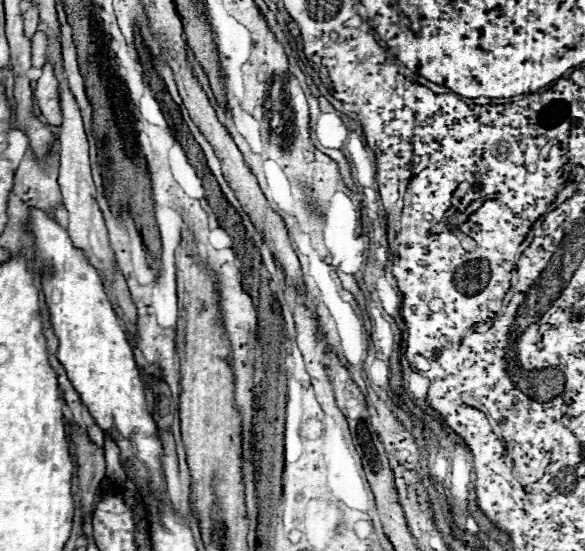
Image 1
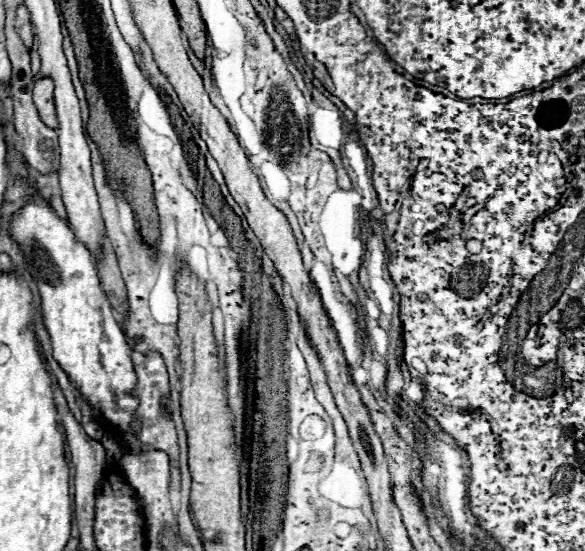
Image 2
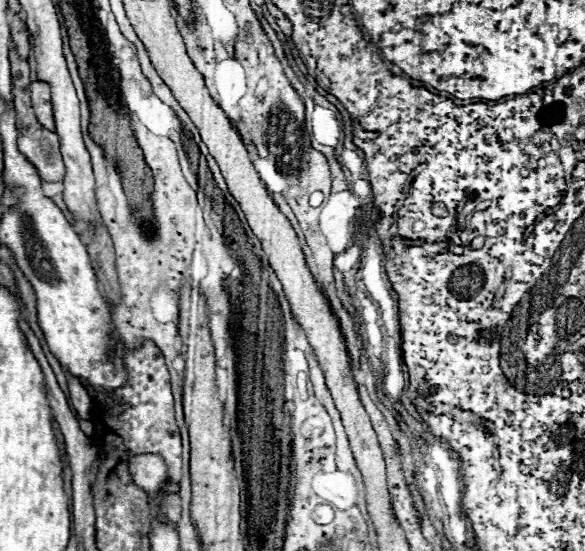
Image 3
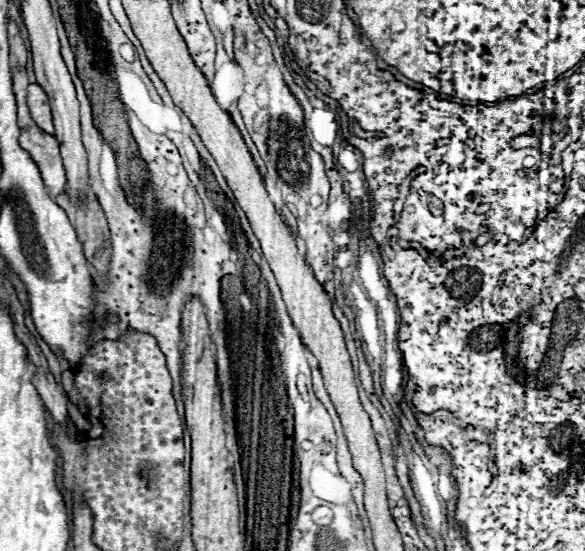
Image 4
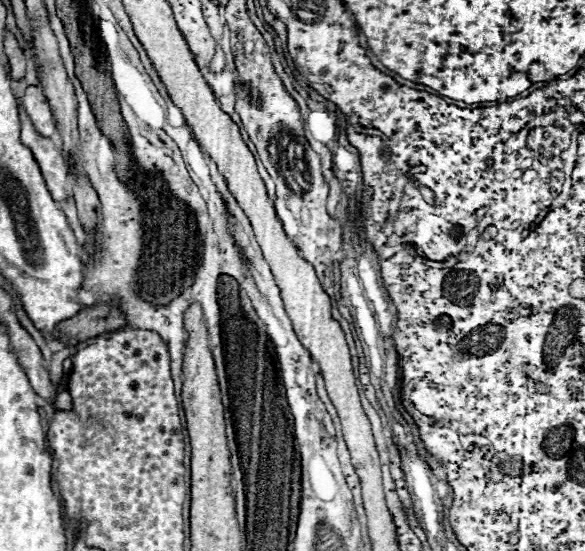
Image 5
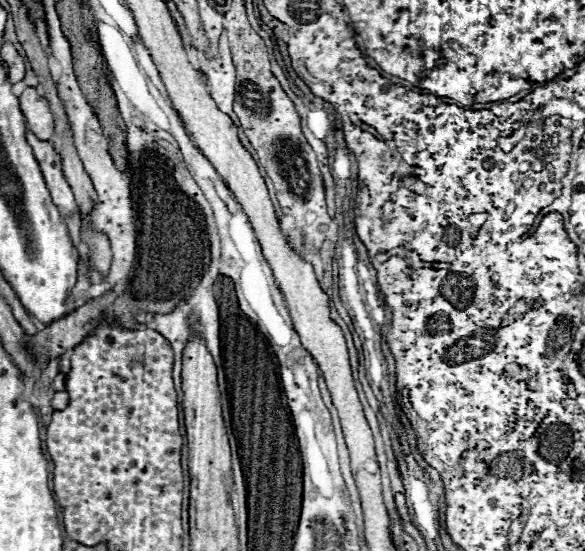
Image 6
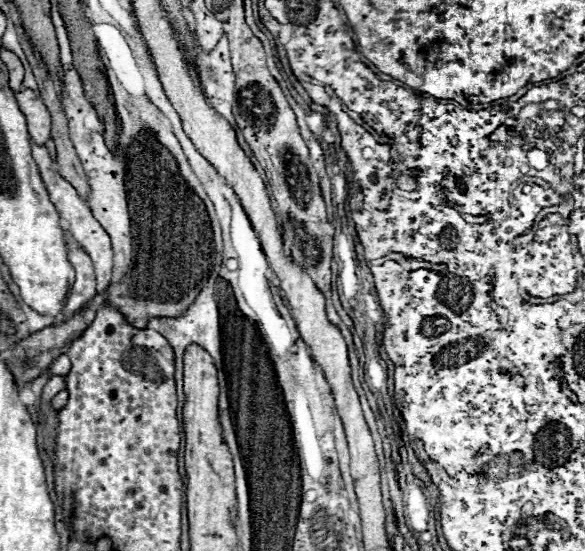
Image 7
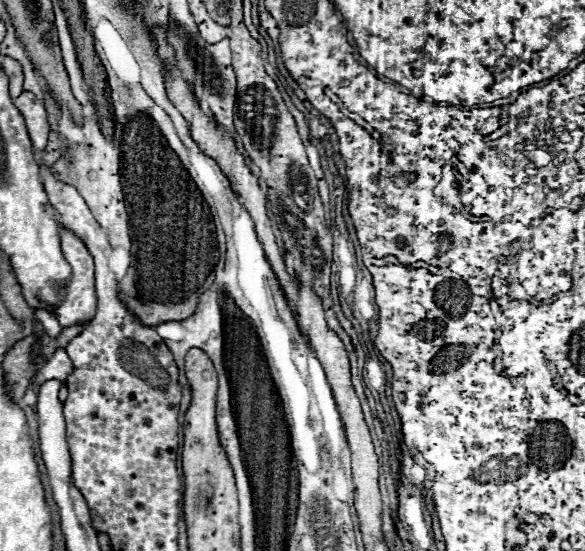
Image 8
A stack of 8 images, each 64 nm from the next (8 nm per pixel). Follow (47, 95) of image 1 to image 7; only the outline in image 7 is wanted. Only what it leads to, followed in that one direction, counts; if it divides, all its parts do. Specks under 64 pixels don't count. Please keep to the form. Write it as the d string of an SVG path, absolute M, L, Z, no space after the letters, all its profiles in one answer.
M32 90L18 92L16 100L18 100L20 110L26 116L30 138L36 144L46 144L46 140L50 138L50 114L48 114L44 102Z

